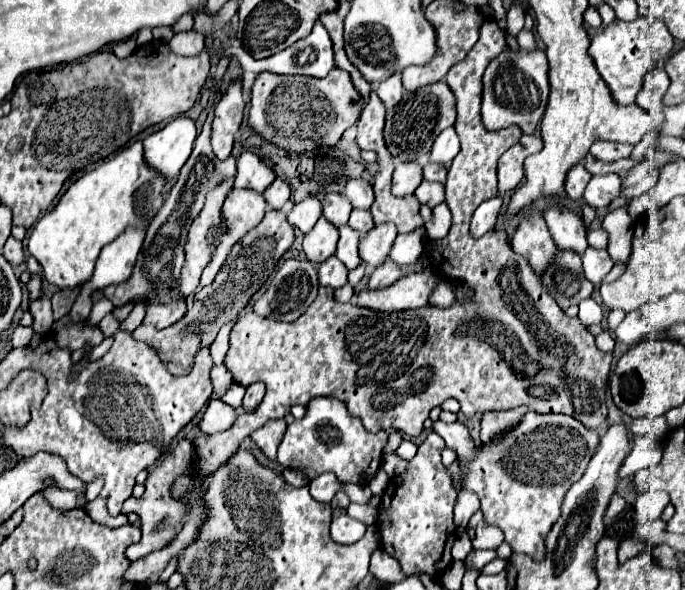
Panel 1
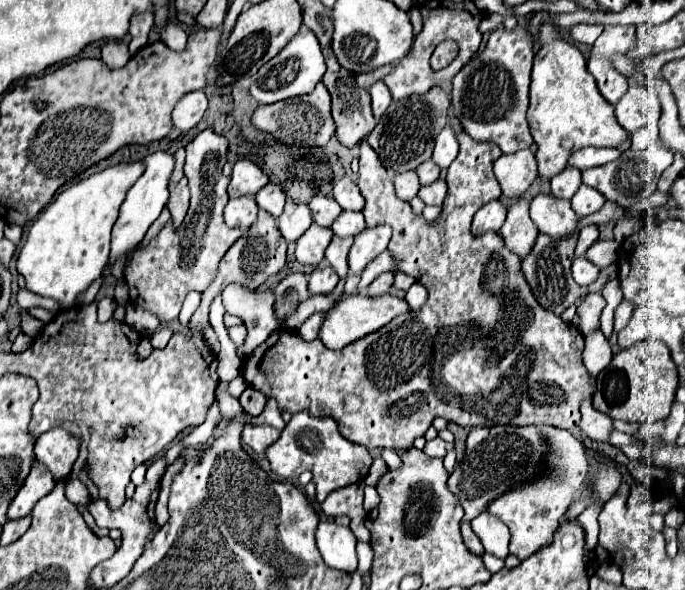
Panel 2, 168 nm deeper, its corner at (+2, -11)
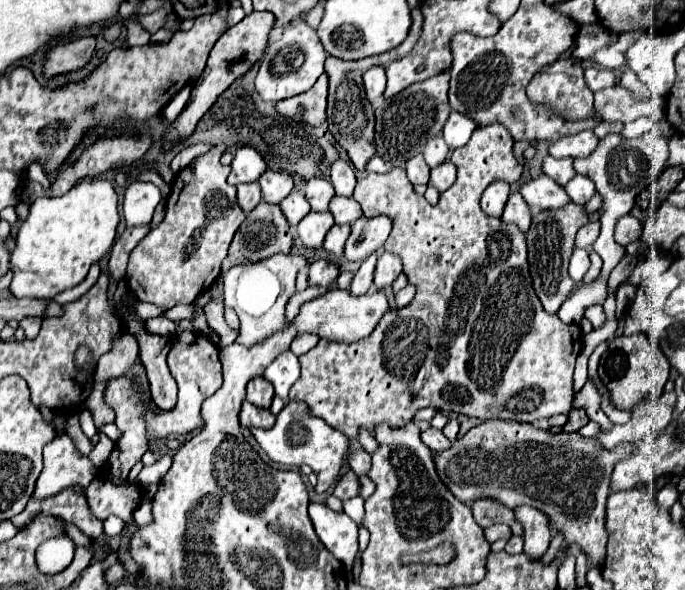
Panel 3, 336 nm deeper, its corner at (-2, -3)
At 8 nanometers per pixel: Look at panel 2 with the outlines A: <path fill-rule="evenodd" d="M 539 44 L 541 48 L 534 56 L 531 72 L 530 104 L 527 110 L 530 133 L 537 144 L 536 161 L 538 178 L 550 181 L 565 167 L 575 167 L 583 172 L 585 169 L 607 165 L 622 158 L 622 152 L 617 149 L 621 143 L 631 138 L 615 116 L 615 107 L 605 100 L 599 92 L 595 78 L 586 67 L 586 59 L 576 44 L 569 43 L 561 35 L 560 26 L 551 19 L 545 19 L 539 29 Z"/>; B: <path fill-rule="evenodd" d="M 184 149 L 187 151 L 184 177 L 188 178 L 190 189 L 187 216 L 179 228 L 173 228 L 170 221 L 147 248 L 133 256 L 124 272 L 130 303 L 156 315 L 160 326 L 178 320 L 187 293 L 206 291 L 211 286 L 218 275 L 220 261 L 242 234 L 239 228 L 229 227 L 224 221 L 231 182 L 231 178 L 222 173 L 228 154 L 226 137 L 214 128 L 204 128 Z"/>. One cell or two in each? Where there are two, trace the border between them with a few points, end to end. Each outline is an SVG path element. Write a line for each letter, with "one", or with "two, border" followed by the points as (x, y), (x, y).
A: two, border (616, 148), (583, 146), (570, 156), (567, 161), (568, 165)
B: one

